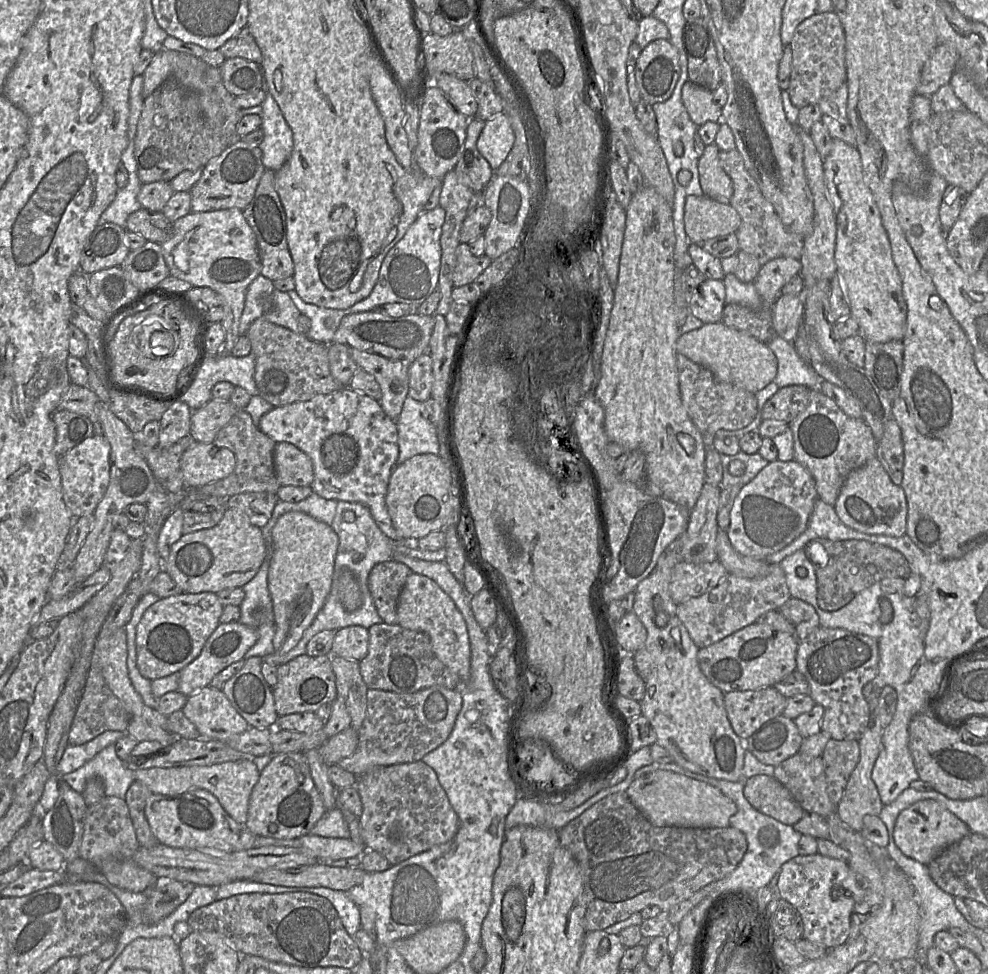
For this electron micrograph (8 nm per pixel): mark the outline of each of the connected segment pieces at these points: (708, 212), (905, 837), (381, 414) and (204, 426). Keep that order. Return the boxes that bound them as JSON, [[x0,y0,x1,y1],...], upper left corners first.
[[684,195,740,243],[893,799,968,865],[259,387,405,542],[189,398,239,443]]

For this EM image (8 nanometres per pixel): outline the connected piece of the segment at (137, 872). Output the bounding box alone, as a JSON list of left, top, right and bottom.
[78,795,157,893]

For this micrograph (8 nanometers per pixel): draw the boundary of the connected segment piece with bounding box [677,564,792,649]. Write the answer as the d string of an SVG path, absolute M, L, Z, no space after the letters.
M770 564L770 572L763 578L750 579L728 574L708 592L678 604L678 617L695 645L701 649L757 622L764 613L779 610L790 597L780 564Z

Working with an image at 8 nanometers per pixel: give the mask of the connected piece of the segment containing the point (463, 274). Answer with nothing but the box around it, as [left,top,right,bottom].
[452,243,492,287]

